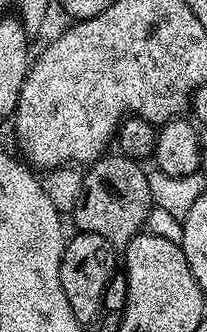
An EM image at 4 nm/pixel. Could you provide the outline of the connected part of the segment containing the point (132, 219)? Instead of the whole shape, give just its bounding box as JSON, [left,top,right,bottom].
[72,152,152,248]

